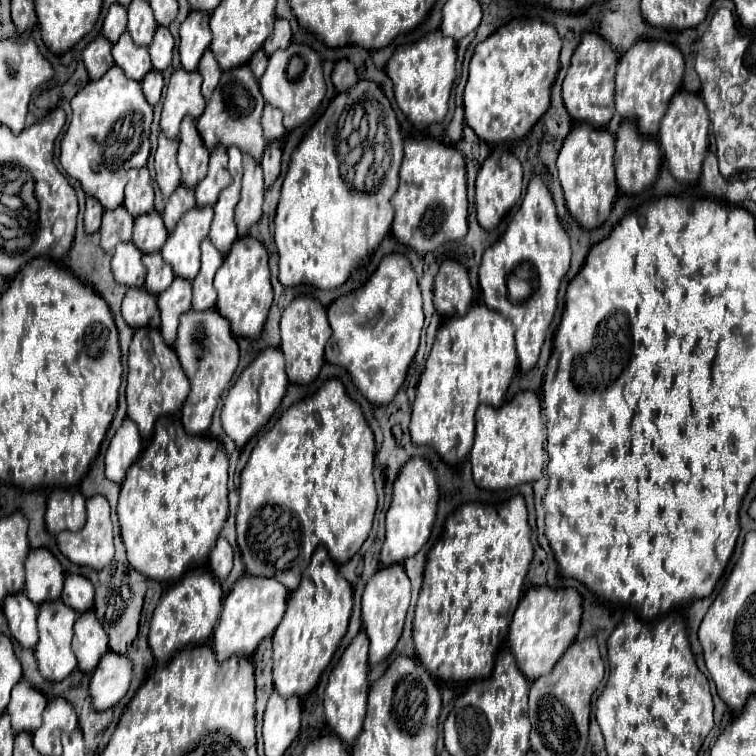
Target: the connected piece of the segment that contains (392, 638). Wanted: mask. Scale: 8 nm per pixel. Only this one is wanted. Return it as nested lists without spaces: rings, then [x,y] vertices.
[[[403,567],[379,569],[369,579],[365,593],[363,593],[363,627],[371,641],[371,647],[369,647],[369,663],[371,665],[385,661],[393,653],[393,649],[401,637],[401,631],[403,631],[409,599],[411,599],[411,583],[409,583]]]

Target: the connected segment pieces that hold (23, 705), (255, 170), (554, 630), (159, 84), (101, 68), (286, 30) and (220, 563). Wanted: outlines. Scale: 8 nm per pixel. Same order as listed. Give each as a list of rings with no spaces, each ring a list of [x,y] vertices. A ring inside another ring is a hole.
[[[19,681],[17,687],[13,687],[11,701],[7,705],[13,731],[33,733],[35,729],[39,729],[41,713],[45,711],[45,707],[47,707],[47,699],[27,681]]]
[[[249,155],[243,157],[243,189],[241,189],[241,199],[235,209],[235,223],[237,223],[237,233],[239,239],[249,235],[249,229],[261,219],[263,215],[263,171],[249,159]]]
[[[531,587],[509,625],[509,645],[521,667],[523,675],[529,681],[539,679],[541,675],[549,673],[565,649],[575,641],[581,621],[581,595],[575,589],[551,589],[551,587]]]
[[[149,71],[149,75],[145,75],[145,79],[141,81],[141,87],[143,87],[143,93],[145,93],[145,99],[149,105],[155,105],[161,97],[161,91],[163,91],[163,75],[159,71]]]
[[[99,35],[95,37],[83,51],[83,63],[89,71],[89,79],[97,81],[101,79],[111,67],[113,67],[113,57],[111,57],[111,43]]]
[[[277,19],[273,33],[271,33],[271,35],[267,37],[267,41],[263,43],[263,51],[265,51],[267,55],[271,55],[271,53],[275,53],[277,49],[289,47],[289,43],[291,43],[291,27],[289,27],[289,23],[287,23],[285,19]]]
[[[219,537],[219,539],[217,539],[217,545],[215,545],[215,549],[211,551],[211,555],[209,555],[209,565],[211,565],[211,569],[213,569],[213,575],[215,575],[219,581],[227,579],[227,575],[231,573],[231,569],[233,569],[233,549],[231,549],[231,545],[227,543],[225,537]]]

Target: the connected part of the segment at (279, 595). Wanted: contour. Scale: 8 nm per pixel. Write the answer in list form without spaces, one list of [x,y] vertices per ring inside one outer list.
[[[243,575],[231,589],[231,593],[225,597],[221,619],[213,633],[213,651],[217,655],[217,661],[223,663],[231,655],[245,655],[251,657],[259,643],[265,637],[271,637],[275,627],[281,623],[285,607],[287,607],[289,591],[277,583],[277,579],[261,579]]]

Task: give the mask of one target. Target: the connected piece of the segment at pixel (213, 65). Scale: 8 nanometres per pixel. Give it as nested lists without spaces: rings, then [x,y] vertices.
[[[211,49],[205,51],[205,55],[203,55],[203,59],[201,59],[197,71],[199,71],[201,77],[203,77],[203,97],[209,99],[211,93],[213,93],[213,89],[217,87],[217,83],[219,83],[219,79],[221,79],[221,69],[219,69],[219,65],[217,65],[217,61],[215,61]]]

